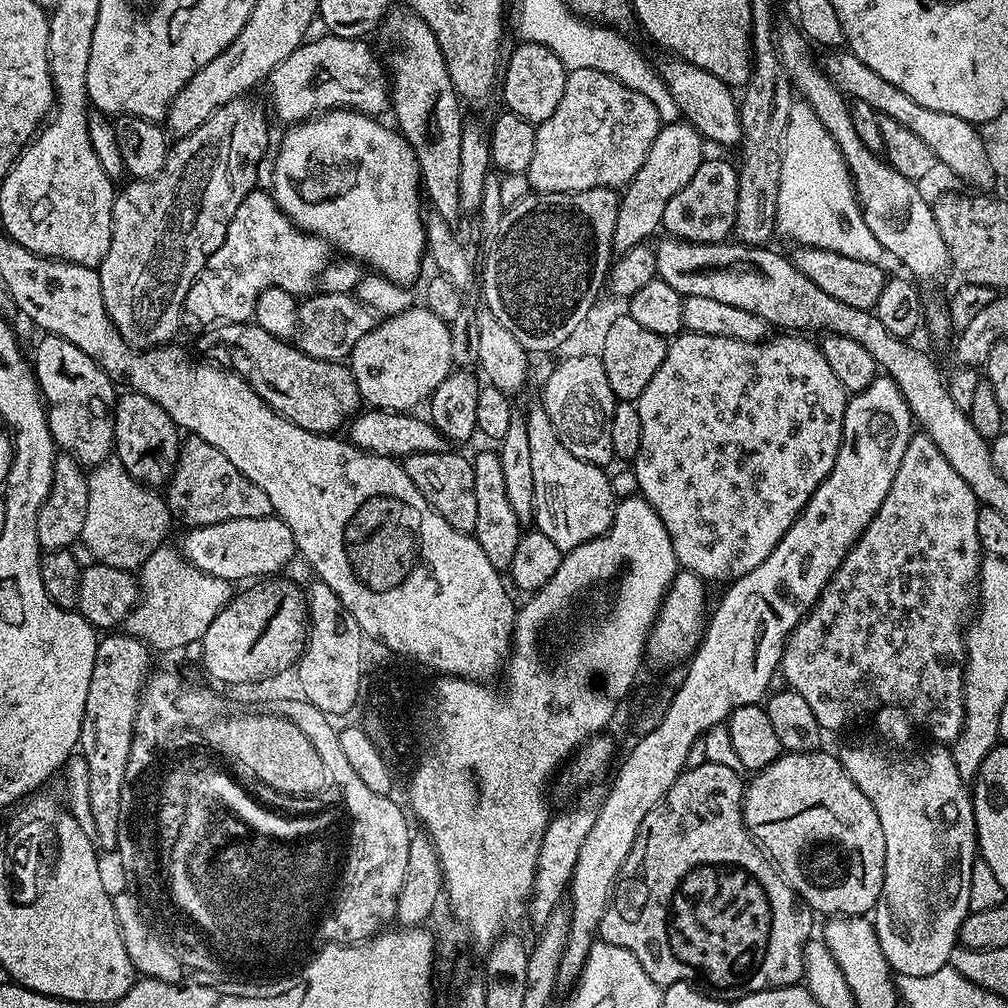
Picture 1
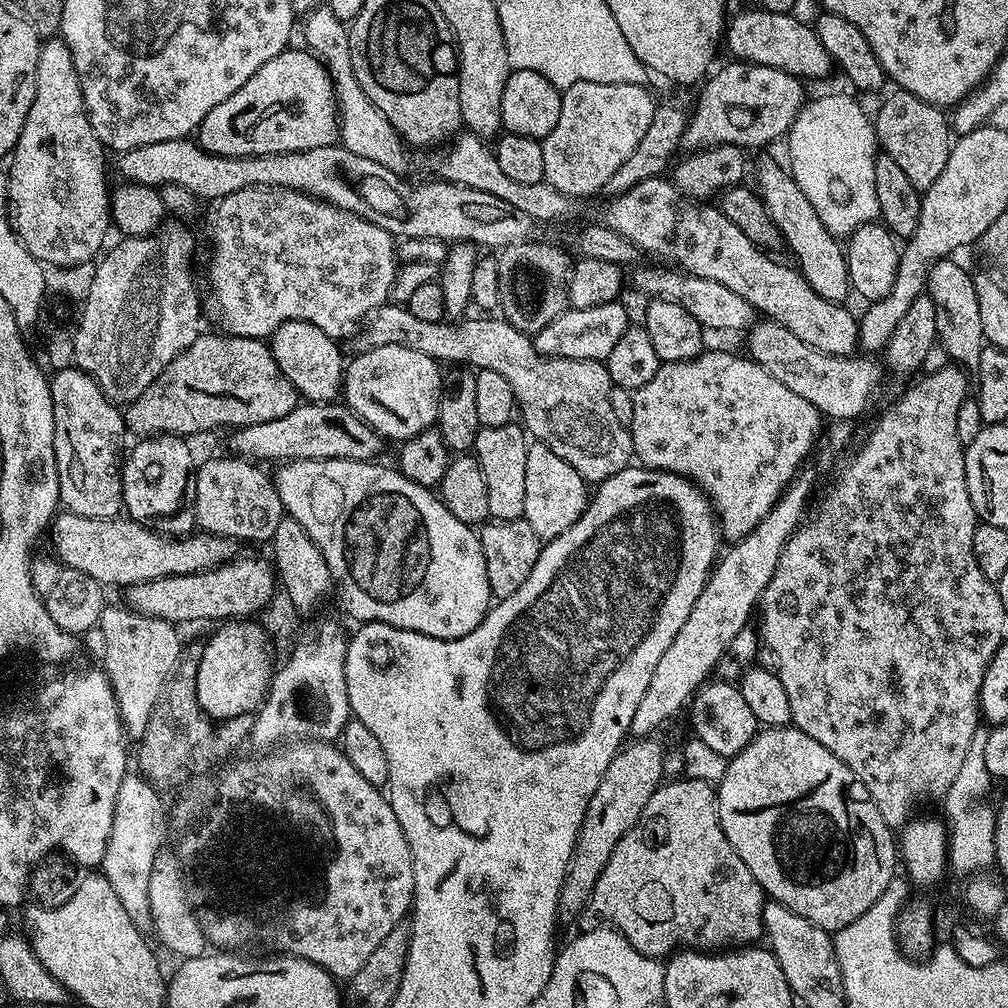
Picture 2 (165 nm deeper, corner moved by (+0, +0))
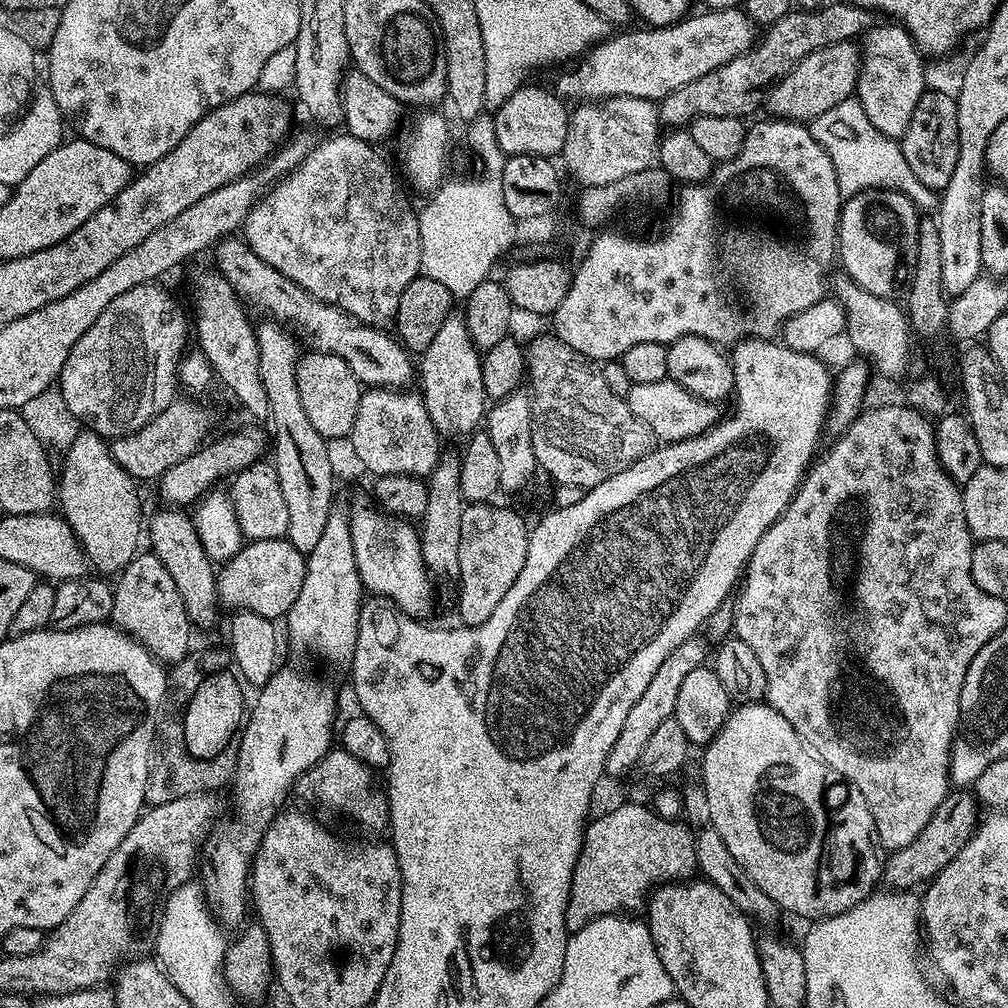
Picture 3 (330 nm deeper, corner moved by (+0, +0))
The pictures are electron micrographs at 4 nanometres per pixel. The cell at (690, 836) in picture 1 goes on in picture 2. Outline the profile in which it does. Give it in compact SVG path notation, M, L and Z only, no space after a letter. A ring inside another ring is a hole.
M669 779L667 782L661 783L650 798L650 802L646 802L646 810L642 810L638 822L633 828L626 830L626 834L620 839L618 846L614 846L614 850L610 854L610 862L606 862L606 868L602 870L592 891L591 911L596 911L604 919L601 921L607 922L611 927L623 932L627 936L630 946L634 946L634 950L647 956L668 958L681 946L688 950L724 950L729 946L755 945L759 941L756 939L759 936L761 939L765 935L764 906L766 897L764 888L754 878L754 874L750 874L750 870L746 870L746 862L742 862L742 858L738 858L734 846L730 846L730 842L722 830L720 816L716 812L717 789L701 780L679 779L672 781Z

